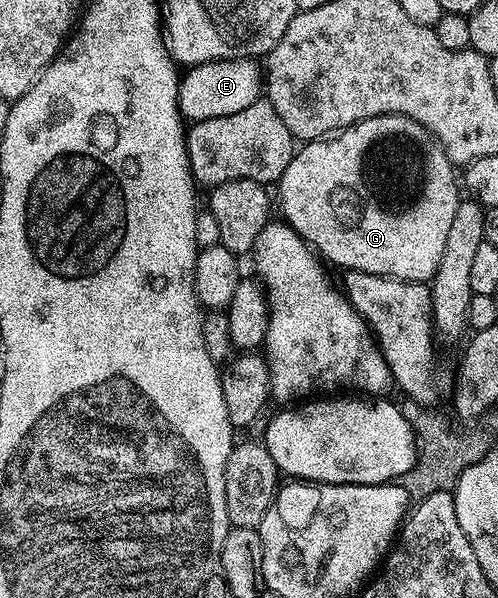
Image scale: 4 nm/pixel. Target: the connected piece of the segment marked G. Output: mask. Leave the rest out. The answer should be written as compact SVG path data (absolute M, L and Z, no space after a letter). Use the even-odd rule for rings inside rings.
M386 113L385 116L366 118L365 121L360 121L350 125L344 131L337 132L331 138L305 143L293 155L290 166L286 166L286 170L280 175L279 188L280 208L284 211L283 219L329 265L337 264L340 270L350 272L365 272L399 280L419 280L421 282L431 281L433 274L438 270L438 262L442 262L442 250L446 247L446 237L450 235L454 210L458 210L462 199L462 188L458 183L457 169L446 154L444 147L437 142L432 131L426 126L422 126L414 118L400 116L398 113Z

